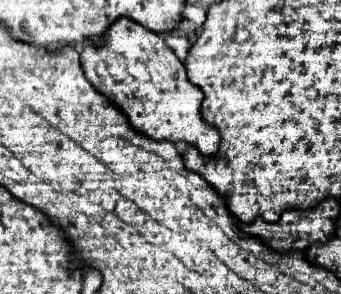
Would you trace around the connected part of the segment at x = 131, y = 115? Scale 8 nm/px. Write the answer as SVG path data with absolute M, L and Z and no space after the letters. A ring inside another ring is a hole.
M119 18L105 34L103 46L95 48L83 44L81 66L93 88L103 94L125 116L129 126L151 140L187 142L195 146L203 156L215 156L219 152L219 132L215 126L201 118L201 88L189 84L183 62L173 54L165 40L143 28L141 24Z

